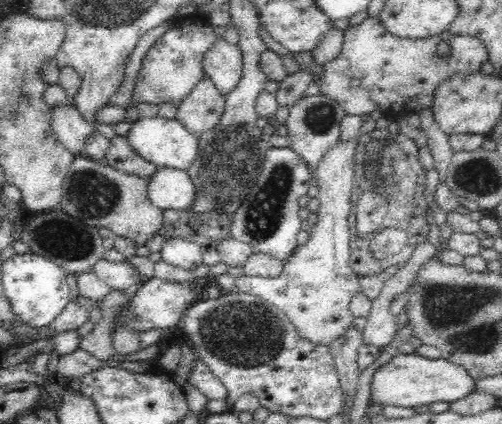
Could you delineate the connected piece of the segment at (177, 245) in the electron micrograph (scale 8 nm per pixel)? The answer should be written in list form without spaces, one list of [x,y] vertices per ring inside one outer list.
[[[181,237],[166,239],[159,252],[161,253],[161,259],[166,263],[185,270],[193,271],[198,265],[203,264],[203,251],[200,246],[191,241],[181,239]]]

